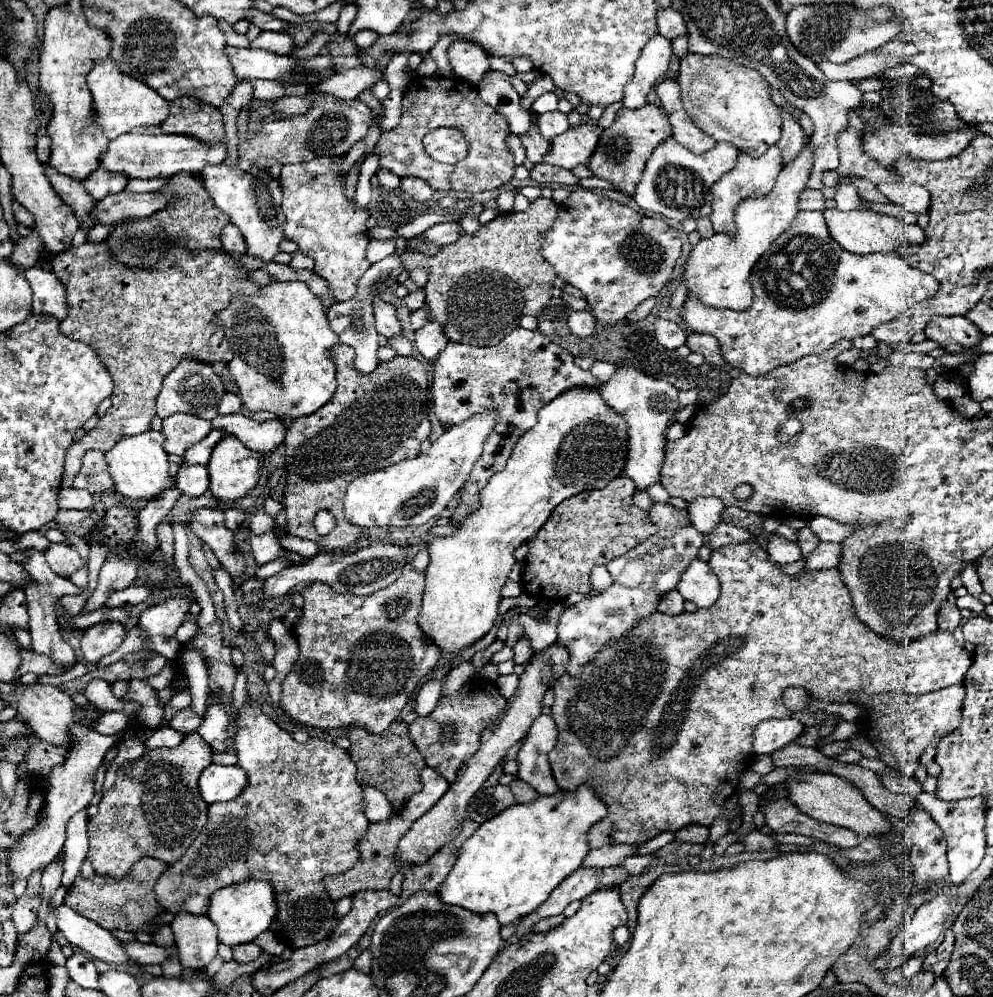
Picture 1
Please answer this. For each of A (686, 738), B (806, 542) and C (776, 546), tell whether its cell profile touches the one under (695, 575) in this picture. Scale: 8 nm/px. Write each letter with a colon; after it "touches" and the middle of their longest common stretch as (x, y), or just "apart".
A: touches (720, 587)
B: apart
C: apart

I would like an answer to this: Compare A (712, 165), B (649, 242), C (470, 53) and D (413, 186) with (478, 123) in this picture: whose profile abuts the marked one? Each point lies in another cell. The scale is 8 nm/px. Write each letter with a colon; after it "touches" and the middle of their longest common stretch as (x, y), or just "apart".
A: apart
B: apart
C: touches (464, 80)
D: touches (422, 179)

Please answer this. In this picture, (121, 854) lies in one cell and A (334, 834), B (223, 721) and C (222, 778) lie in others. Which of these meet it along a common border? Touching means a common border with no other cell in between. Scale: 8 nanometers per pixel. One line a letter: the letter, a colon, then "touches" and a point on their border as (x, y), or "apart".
A: touches (183, 853)
B: touches (205, 741)
C: touches (198, 786)

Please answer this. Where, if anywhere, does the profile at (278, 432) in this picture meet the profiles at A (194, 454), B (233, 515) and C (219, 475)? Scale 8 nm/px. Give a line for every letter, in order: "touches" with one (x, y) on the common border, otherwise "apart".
A: touches (221, 430)
B: apart
C: touches (245, 444)

